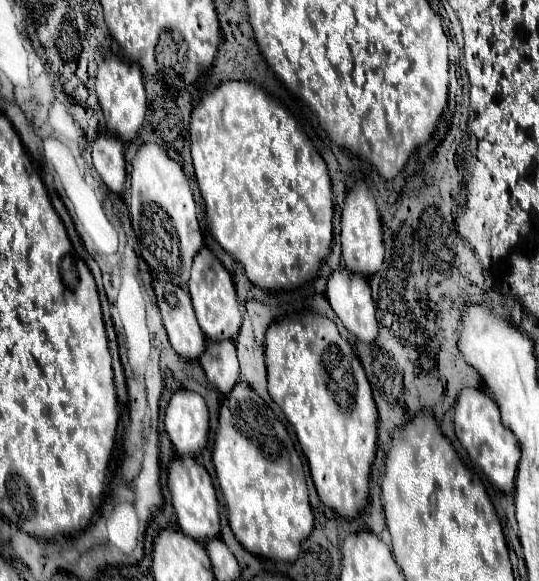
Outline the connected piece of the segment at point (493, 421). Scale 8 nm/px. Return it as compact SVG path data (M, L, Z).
M463 388L455 406L455 436L467 450L471 462L485 472L487 480L503 494L509 494L515 486L515 472L521 452L513 432L503 426L499 408L489 394L479 388Z

